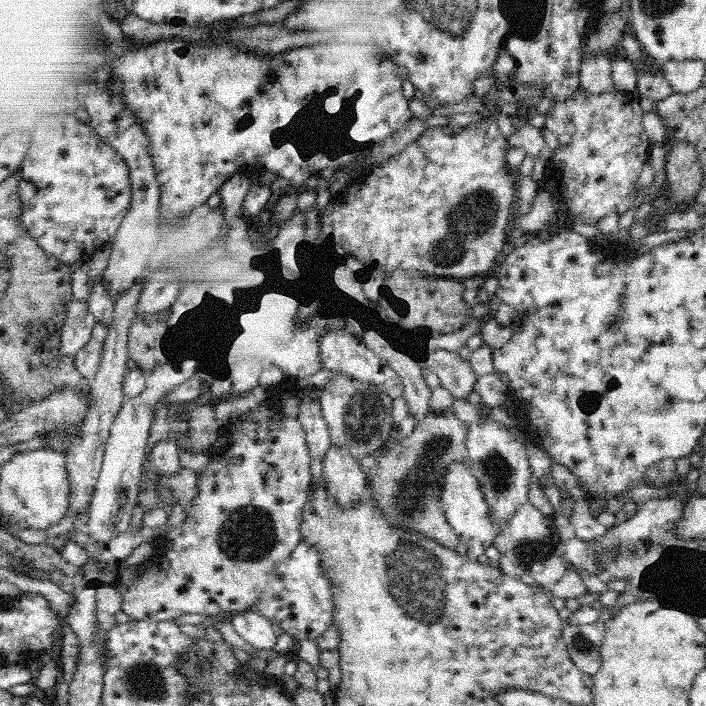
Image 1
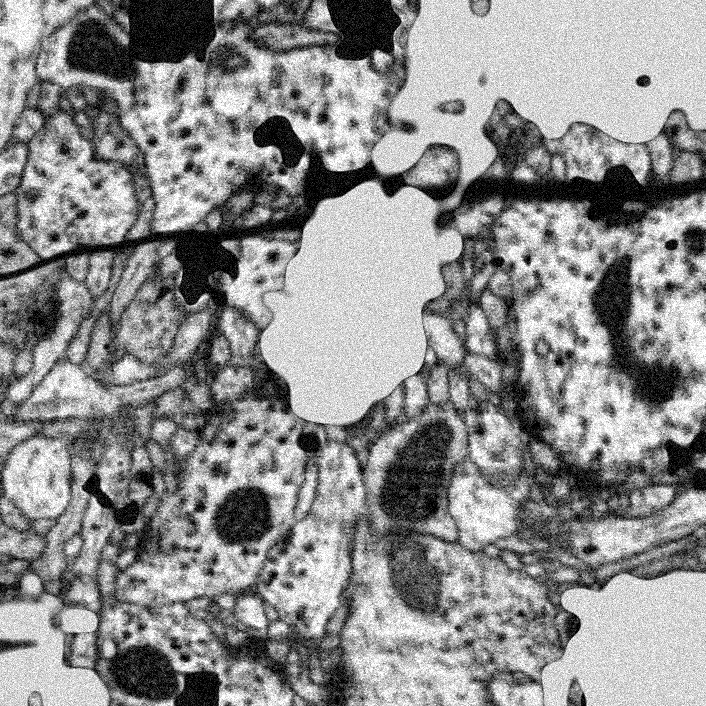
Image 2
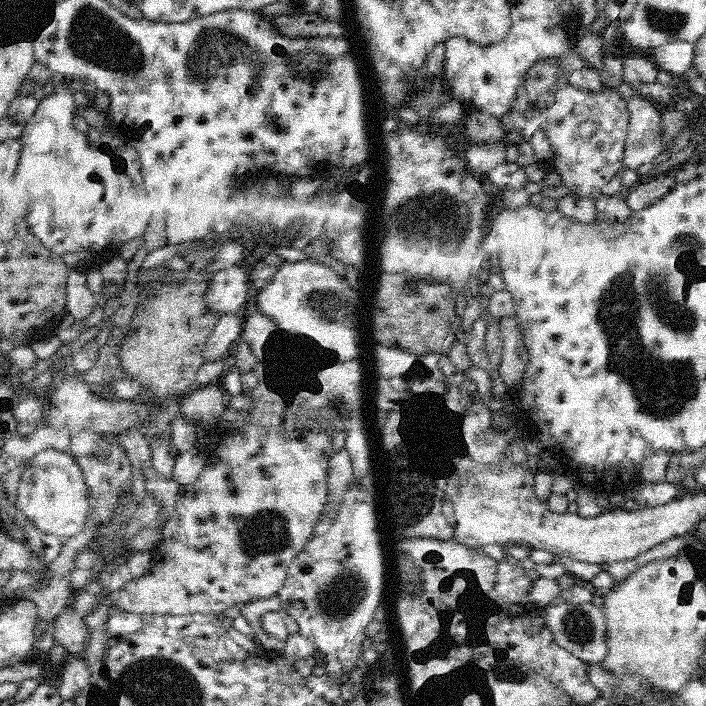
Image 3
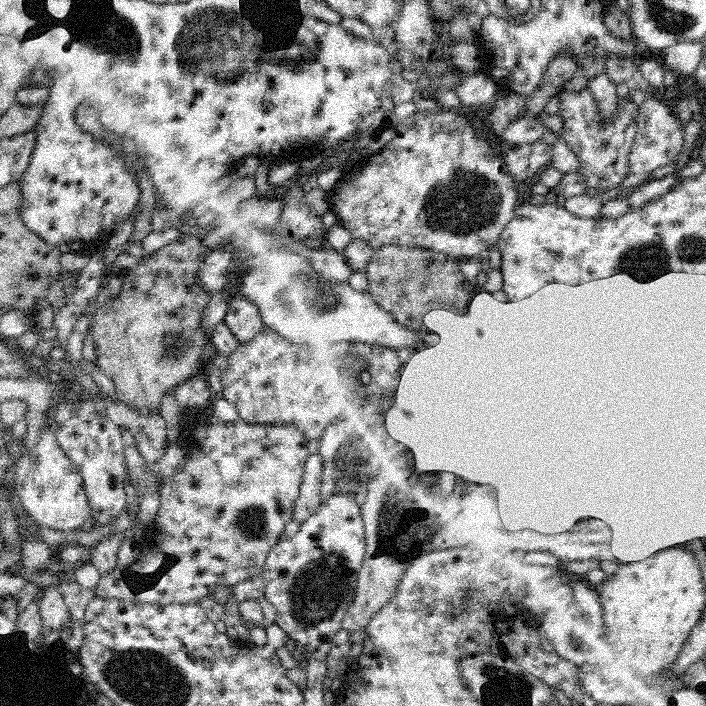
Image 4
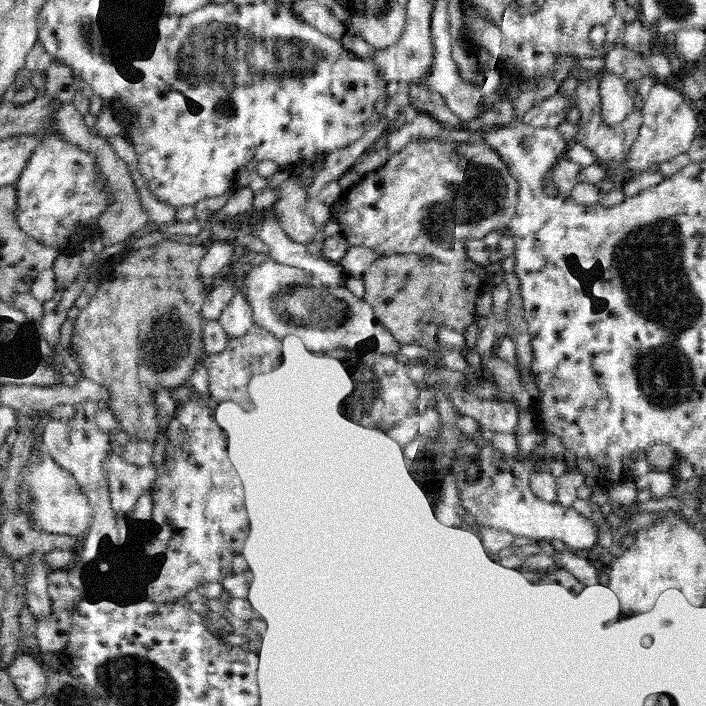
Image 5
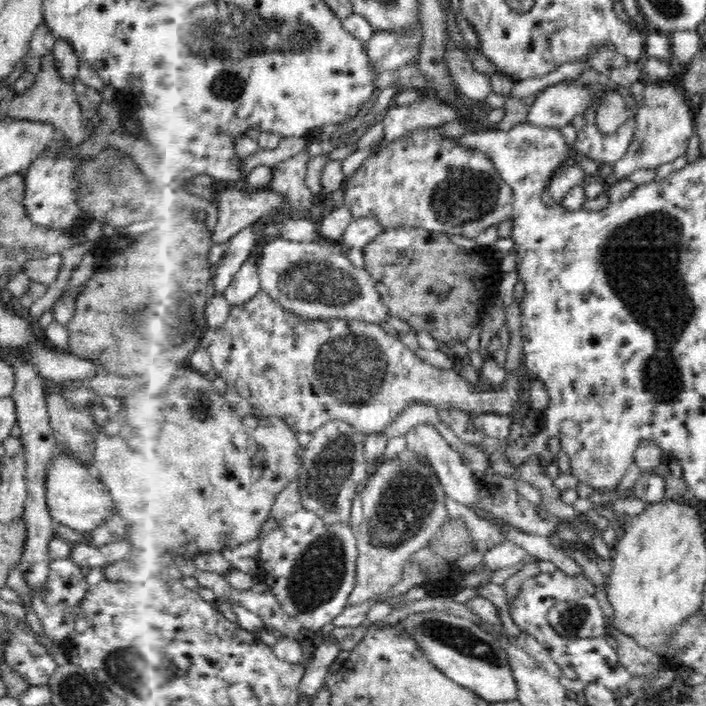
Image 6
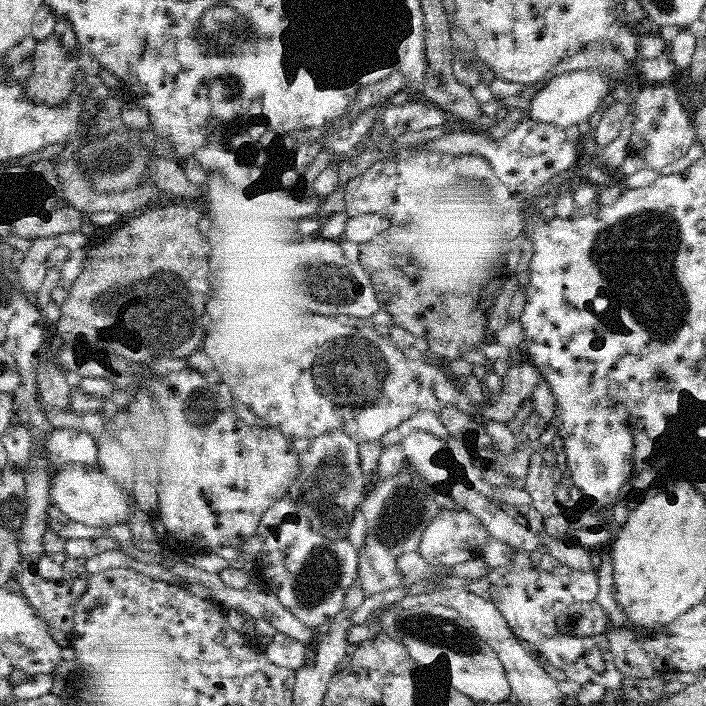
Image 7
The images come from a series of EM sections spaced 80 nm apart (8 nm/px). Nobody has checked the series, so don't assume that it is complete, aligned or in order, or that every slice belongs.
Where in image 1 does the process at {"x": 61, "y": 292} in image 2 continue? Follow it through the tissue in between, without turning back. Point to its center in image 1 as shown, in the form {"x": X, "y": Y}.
{"x": 79, "y": 323}

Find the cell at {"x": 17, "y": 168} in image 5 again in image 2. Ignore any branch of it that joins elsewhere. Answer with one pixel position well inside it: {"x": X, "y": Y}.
{"x": 4, "y": 176}

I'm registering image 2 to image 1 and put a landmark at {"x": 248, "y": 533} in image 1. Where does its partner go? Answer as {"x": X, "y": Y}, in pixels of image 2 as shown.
{"x": 246, "y": 519}

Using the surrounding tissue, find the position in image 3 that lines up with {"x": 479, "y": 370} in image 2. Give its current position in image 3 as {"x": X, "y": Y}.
{"x": 475, "y": 380}

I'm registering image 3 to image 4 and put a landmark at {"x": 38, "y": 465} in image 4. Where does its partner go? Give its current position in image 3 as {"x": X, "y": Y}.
{"x": 44, "y": 470}

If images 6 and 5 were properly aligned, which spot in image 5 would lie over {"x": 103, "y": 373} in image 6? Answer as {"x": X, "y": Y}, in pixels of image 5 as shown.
{"x": 99, "y": 380}

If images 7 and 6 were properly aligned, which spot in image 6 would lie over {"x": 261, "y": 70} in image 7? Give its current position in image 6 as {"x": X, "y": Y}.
{"x": 261, "y": 64}

